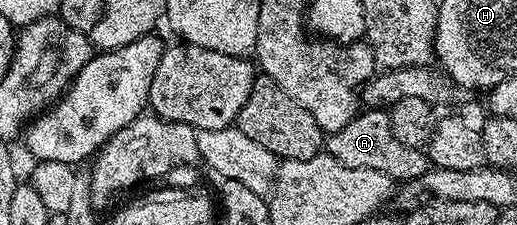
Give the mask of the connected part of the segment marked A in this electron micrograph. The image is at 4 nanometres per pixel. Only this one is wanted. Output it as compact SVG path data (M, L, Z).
M366 110L354 116L348 126L325 137L324 148L329 156L336 158L336 162L344 162L344 166L380 170L380 174L389 176L394 182L418 180L432 167L431 160L423 149L404 146L404 142L400 142L400 138L392 134L390 117L382 110Z

